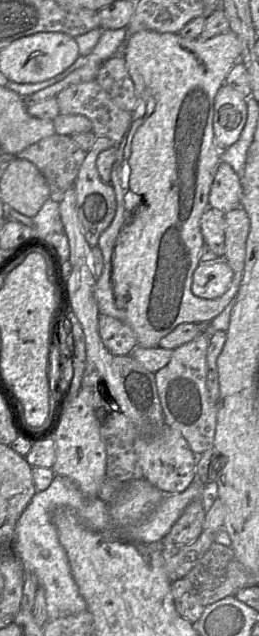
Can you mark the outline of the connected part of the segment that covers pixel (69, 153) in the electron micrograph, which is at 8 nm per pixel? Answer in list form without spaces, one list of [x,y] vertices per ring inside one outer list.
[[[56,133],[41,139],[16,155],[32,162],[38,168],[48,183],[49,199],[58,203],[63,200],[65,192],[73,187],[85,156],[86,152],[72,140],[71,136]]]

